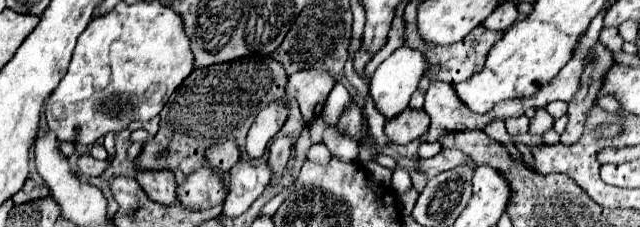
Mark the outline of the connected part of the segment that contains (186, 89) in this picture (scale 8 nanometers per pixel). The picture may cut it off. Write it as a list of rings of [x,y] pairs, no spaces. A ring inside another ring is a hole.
[[[245,56],[245,58],[231,60],[231,62],[193,70],[185,78],[185,82],[177,88],[177,92],[173,92],[173,96],[169,98],[169,104],[165,104],[165,108],[161,110],[159,132],[149,142],[145,142],[141,154],[133,162],[135,170],[171,170],[171,172],[181,170],[187,176],[189,172],[195,172],[197,168],[201,168],[201,164],[205,164],[205,152],[211,144],[215,144],[217,140],[229,140],[229,138],[237,140],[237,146],[241,152],[241,162],[253,162],[245,152],[247,130],[251,128],[259,110],[263,110],[267,104],[271,104],[275,100],[285,98],[285,84],[287,84],[287,74],[285,74],[283,66],[273,58]],[[163,148],[173,148],[173,150],[167,154],[165,160],[157,160],[157,154]]]

